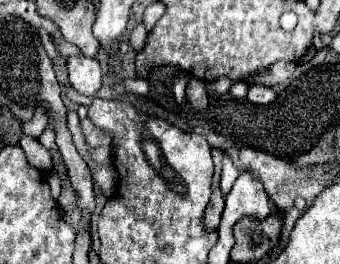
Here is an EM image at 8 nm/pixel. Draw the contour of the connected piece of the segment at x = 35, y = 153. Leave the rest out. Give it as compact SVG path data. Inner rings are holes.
M21 134L19 138L19 146L25 150L27 160L31 162L31 166L37 166L39 170L49 170L51 168L51 154L47 148L43 148L35 138Z

